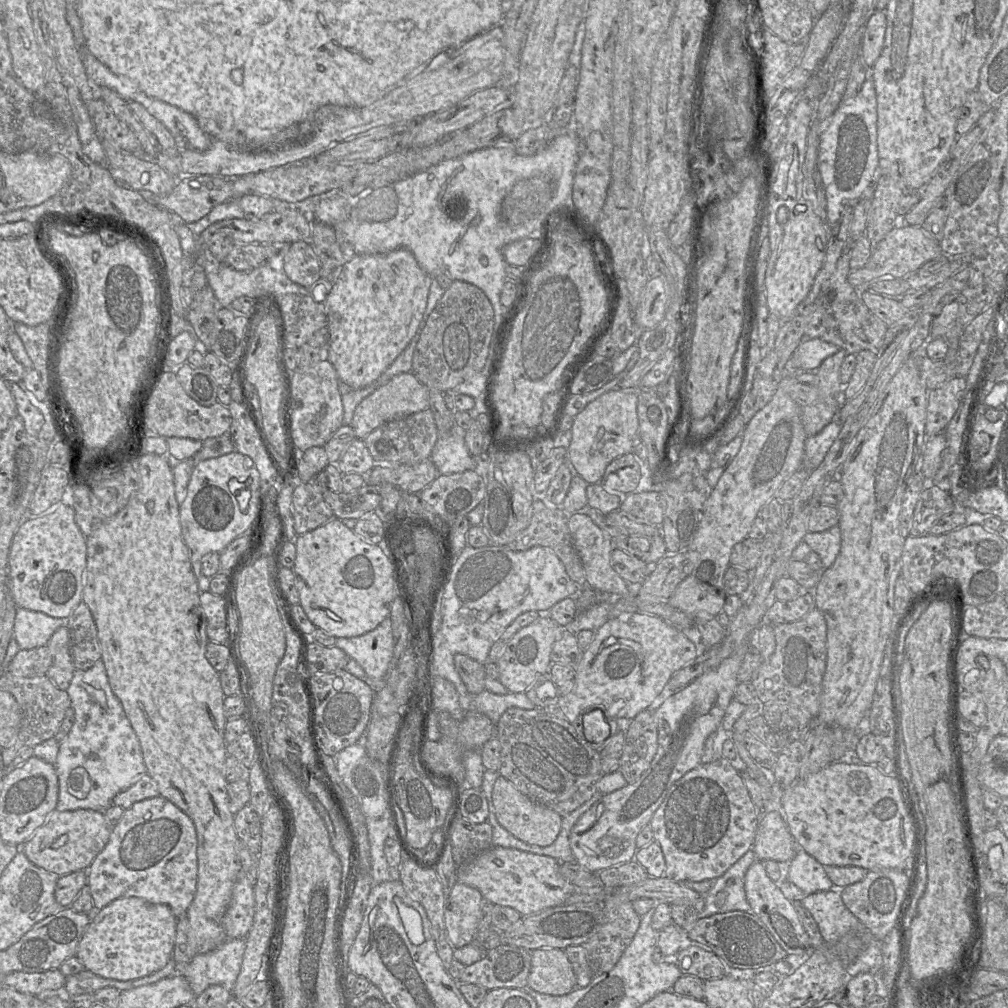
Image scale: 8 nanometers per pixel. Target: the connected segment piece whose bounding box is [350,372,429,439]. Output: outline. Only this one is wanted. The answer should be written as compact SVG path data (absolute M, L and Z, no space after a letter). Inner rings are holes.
M412 372L394 376L364 398L356 407L350 426L356 438L364 439L382 424L394 419L403 418L429 408L429 389L422 384Z

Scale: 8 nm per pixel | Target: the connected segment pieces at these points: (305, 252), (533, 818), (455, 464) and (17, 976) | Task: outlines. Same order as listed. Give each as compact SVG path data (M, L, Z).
M297 241L283 248L281 270L294 283L311 287L320 278L320 262L309 241Z
M502 776L495 781L492 801L499 824L523 842L540 847L550 846L561 831L563 817L555 811L533 802Z
M439 433L430 460L440 475L475 470L475 459L470 455L463 435Z
M59 969L43 972L15 971L6 975L3 984L21 993L44 999L50 993L64 992L66 978Z

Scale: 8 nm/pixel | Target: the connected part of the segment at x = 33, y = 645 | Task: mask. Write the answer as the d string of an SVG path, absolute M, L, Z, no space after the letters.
M17 608L14 620L13 638L16 640L20 650L37 649L43 646L47 646L55 631L57 631L60 627L65 626L66 619L53 618L42 612Z

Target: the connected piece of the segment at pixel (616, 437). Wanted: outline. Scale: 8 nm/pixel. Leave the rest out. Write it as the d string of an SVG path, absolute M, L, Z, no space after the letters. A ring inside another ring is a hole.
M614 389L590 402L573 418L573 424L571 427L572 438L567 448L568 462L572 468L572 477L574 475L579 475L587 482L587 484L599 483L604 475L606 467L614 459L633 451L634 446L639 441L637 401L637 390Z

